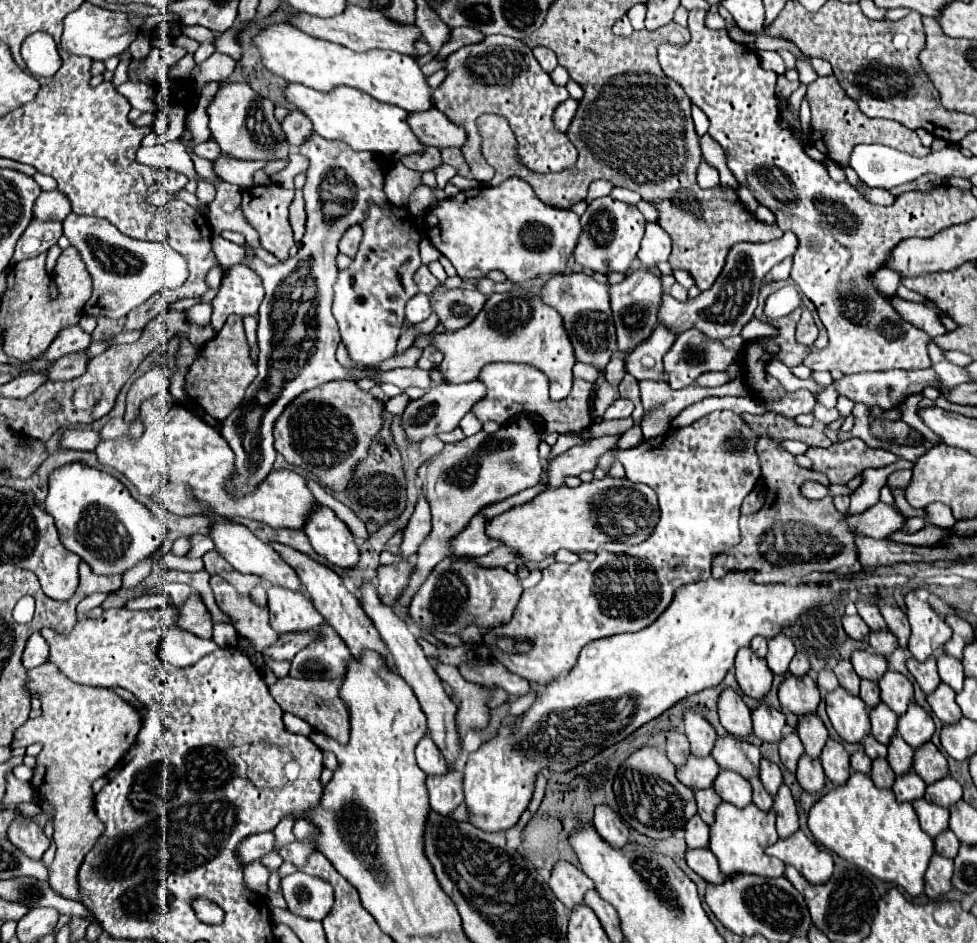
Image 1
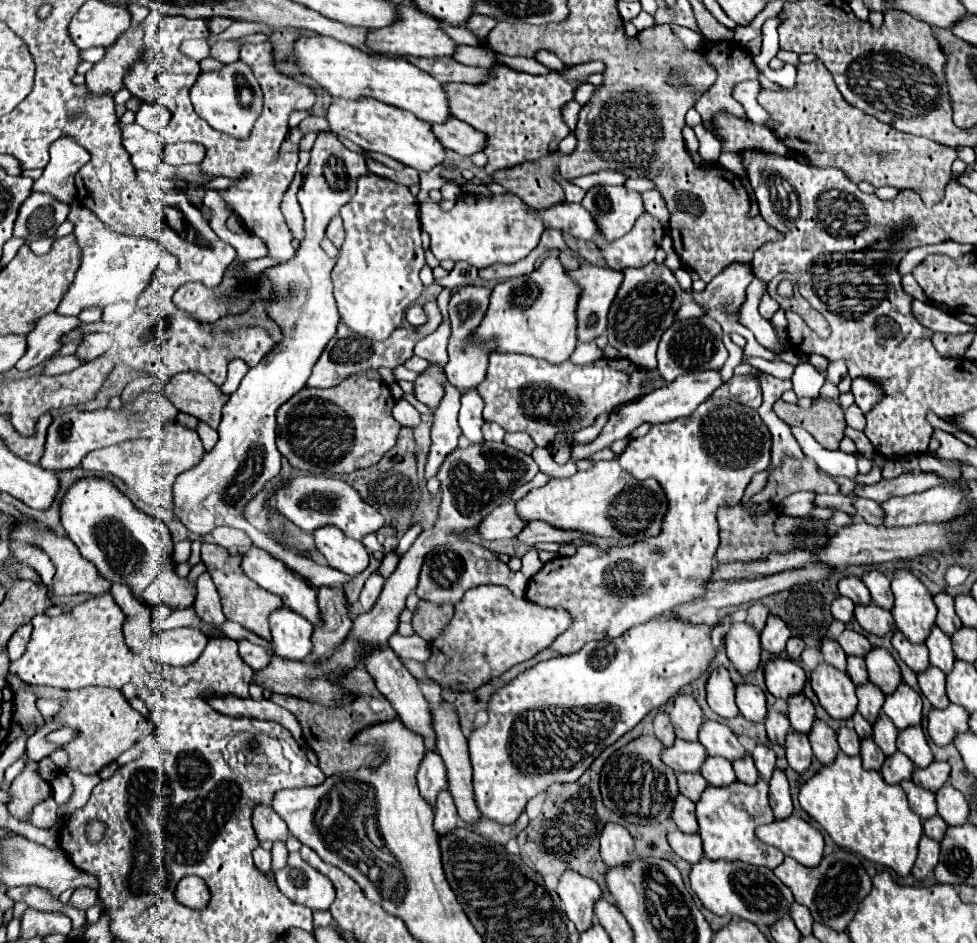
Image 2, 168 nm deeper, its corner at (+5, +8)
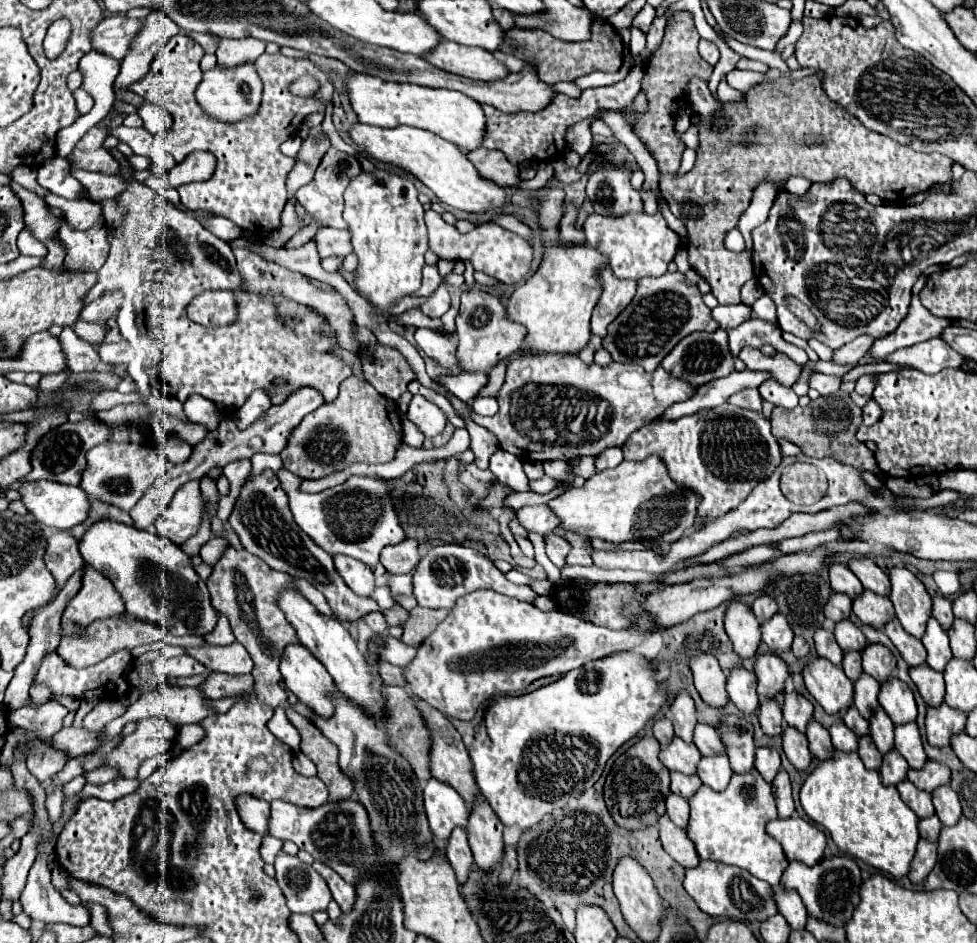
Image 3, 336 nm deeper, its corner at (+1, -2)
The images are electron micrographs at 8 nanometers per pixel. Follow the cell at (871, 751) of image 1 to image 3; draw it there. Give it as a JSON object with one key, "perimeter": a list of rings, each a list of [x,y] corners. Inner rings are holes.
{"perimeter":[[[854,706],[846,710],[846,714],[844,714],[844,724],[846,724],[846,726],[848,726],[848,728],[858,736],[858,738],[866,736],[866,734],[868,734],[868,728],[870,728],[868,720],[864,720],[864,718],[856,712]]]}

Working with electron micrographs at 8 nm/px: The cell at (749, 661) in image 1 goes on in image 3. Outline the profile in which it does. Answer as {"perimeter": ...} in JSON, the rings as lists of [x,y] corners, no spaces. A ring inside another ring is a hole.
{"perimeter":[[[734,600],[726,610],[724,626],[726,626],[728,638],[734,644],[734,652],[740,658],[752,658],[758,650],[758,644],[760,644],[762,626],[752,616],[750,606]]]}

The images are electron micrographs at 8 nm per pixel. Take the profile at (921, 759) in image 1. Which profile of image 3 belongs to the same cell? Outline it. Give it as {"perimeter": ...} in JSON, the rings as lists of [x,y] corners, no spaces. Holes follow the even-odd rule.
{"perimeter":[[[916,722],[896,726],[896,750],[908,760],[910,768],[914,768],[914,770],[924,768],[924,764],[928,762],[928,756],[924,752]]]}

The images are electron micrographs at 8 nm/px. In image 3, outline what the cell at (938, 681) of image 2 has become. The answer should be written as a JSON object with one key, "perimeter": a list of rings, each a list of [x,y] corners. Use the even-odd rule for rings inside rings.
{"perimeter":[[[926,664],[910,668],[910,678],[914,680],[920,696],[932,708],[940,708],[944,702],[944,678],[940,672],[928,668]]]}

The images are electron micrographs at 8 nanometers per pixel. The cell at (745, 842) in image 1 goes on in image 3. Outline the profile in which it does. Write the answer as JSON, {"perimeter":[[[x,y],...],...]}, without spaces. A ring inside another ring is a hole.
{"perimeter":[[[752,770],[744,776],[734,774],[728,788],[722,792],[714,792],[712,788],[702,786],[690,798],[690,824],[686,834],[690,840],[694,840],[702,860],[744,868],[770,886],[776,886],[782,872],[788,868],[788,858],[784,856],[780,844],[776,844],[776,840],[772,840],[764,830],[764,826],[772,820],[776,820],[772,786],[764,782],[758,770]]]}

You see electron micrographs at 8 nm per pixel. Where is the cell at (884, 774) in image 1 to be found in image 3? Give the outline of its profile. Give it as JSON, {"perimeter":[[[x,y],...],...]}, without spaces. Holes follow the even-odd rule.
{"perimeter":[[[862,736],[862,738],[860,738],[858,756],[862,758],[862,762],[864,762],[866,768],[870,768],[870,770],[880,770],[880,766],[882,766],[882,754],[878,752],[878,748],[874,746],[874,742],[872,742],[870,736]]]}

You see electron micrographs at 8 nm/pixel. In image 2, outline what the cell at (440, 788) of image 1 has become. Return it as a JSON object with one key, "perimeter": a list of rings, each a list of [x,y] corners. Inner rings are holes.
{"perimeter":[[[448,790],[440,792],[438,796],[438,802],[436,802],[436,818],[434,818],[434,828],[438,832],[438,836],[444,836],[444,834],[450,834],[454,828],[458,828],[460,820],[458,820],[458,812],[456,812],[456,806],[454,806],[454,800],[450,796]]]}

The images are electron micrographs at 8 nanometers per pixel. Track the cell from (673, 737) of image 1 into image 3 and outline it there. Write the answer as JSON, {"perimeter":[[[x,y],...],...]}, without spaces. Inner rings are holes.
{"perimeter":[[[662,718],[662,720],[656,720],[654,722],[654,738],[666,746],[672,742],[672,736],[674,736],[674,730],[672,730],[672,722],[668,718]]]}

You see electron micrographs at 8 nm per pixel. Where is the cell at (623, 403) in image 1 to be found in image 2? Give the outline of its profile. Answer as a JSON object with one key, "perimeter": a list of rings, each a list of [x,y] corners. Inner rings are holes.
{"perimeter":[[[599,416],[592,426],[575,432],[571,445],[585,444],[593,441],[601,433],[607,421],[608,416]]]}

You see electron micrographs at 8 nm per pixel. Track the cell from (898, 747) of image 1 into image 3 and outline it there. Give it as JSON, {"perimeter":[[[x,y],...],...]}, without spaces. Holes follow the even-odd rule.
{"perimeter":[[[878,708],[870,718],[870,736],[880,754],[888,754],[894,748],[894,724],[882,708]]]}

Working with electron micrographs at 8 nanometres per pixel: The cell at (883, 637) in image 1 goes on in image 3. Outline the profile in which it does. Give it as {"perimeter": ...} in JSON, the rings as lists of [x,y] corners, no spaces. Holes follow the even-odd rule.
{"perimeter":[[[868,590],[852,602],[852,610],[862,624],[872,628],[884,628],[894,618],[894,608],[890,598],[876,596],[874,592]]]}

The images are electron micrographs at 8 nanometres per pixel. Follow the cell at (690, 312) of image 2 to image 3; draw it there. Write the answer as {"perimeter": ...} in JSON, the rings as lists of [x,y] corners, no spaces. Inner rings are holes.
{"perimeter":[[[742,302],[736,306],[716,306],[712,310],[712,316],[724,330],[730,330],[730,328],[738,328],[742,322],[752,318],[752,306]]]}

